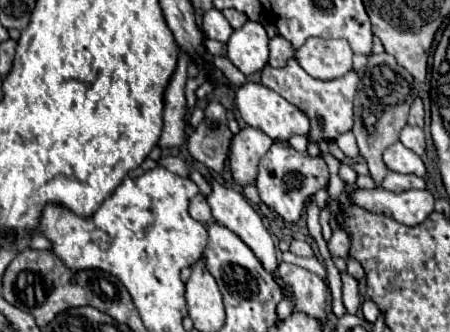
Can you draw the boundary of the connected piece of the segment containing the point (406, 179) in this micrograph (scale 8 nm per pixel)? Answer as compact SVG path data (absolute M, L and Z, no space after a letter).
M389 171L387 177L383 179L381 187L387 191L399 193L399 191L407 191L407 189L425 189L425 181L417 175L401 175L401 173Z

